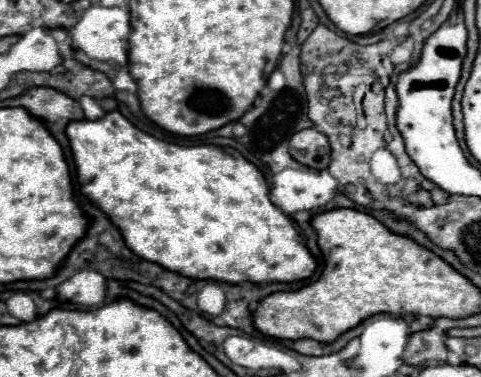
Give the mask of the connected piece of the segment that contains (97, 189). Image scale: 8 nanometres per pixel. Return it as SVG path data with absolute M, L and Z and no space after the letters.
M111 110L103 116L103 120L75 120L75 124L67 124L67 138L71 140L71 152L73 152L73 160L77 166L77 182L79 182L79 192L91 200L103 214L107 214L107 218L123 232L123 240L127 240L127 248L131 248L131 252L135 252L137 256L143 256L145 260L157 262L163 268L189 276L189 278L197 278L197 280L217 280L217 282L231 282L231 284L239 284L239 282L297 282L297 280L305 280L309 278L315 268L317 262L315 258L309 254L303 238L299 236L293 220L281 210L275 208L275 204L271 204L269 200L269 186L263 178L263 174L251 164L247 162L235 148L221 148L221 146L181 146L181 144L171 144L165 140L159 140L155 136L149 136L145 132L141 132L139 128L135 128L119 110Z

